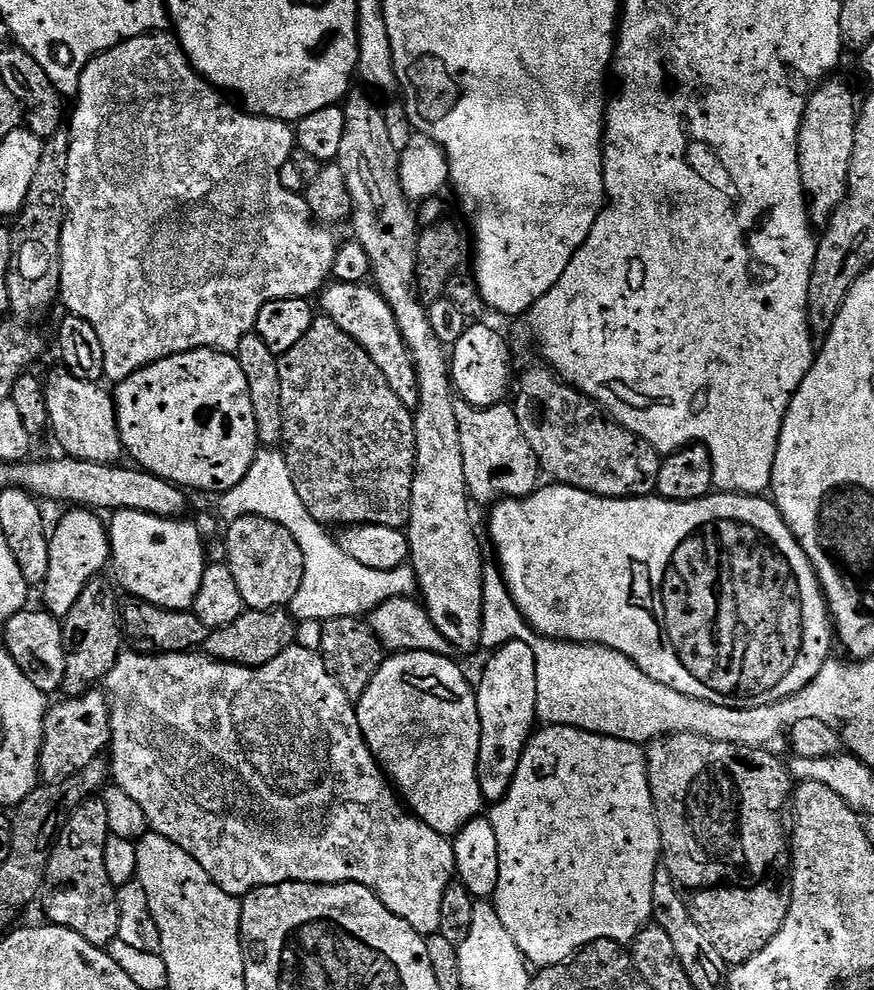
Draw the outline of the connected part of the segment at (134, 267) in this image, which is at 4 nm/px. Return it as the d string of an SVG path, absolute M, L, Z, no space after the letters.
M149 34L130 38L101 52L80 71L79 88L76 109L73 112L71 109L70 112L72 145L70 170L66 170L64 225L60 231L58 300L61 305L64 303L68 307L67 311L71 315L94 326L94 334L98 334L98 342L102 342L104 375L109 381L122 381L147 364L183 352L195 352L198 348L235 353L239 340L255 329L258 310L262 310L266 302L278 298L306 300L315 297L329 283L332 267L342 247L341 241L336 241L336 236L332 233L335 231L328 226L318 226L301 193L286 190L278 178L272 178L268 184L268 156L283 157L296 148L293 129L285 121L271 120L268 116L254 116L235 103L224 104L225 97L188 63L188 56L175 35Z

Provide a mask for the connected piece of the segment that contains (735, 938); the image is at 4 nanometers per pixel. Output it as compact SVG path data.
M756 888L756 892L708 892L708 896L696 896L690 918L702 926L702 934L710 938L725 965L735 966L745 964L768 945L770 938L782 930L786 914L784 896L776 896L772 888Z

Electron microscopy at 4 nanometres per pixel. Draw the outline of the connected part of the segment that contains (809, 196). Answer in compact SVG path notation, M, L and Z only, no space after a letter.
M828 78L812 89L802 118L798 138L798 166L802 174L808 214L816 226L827 225L834 210L844 201L848 192L850 158L854 158L854 134L858 115L858 100L837 78Z

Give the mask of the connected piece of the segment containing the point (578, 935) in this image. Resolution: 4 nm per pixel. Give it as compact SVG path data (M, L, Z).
M550 724L541 727L533 731L527 744L524 745L524 753L518 762L514 782L510 782L510 790L499 802L493 803L491 808L490 819L494 826L494 838L498 838L498 870L500 871L494 905L502 925L510 932L510 937L514 938L518 950L529 965L548 968L552 964L560 964L596 940L617 940L620 944L627 945L639 934L641 928L652 920L654 874L661 863L661 849L659 828L656 825L655 810L648 785L648 761L645 749L641 745L631 744L613 736L603 736L597 732L583 732L581 728L574 726Z

